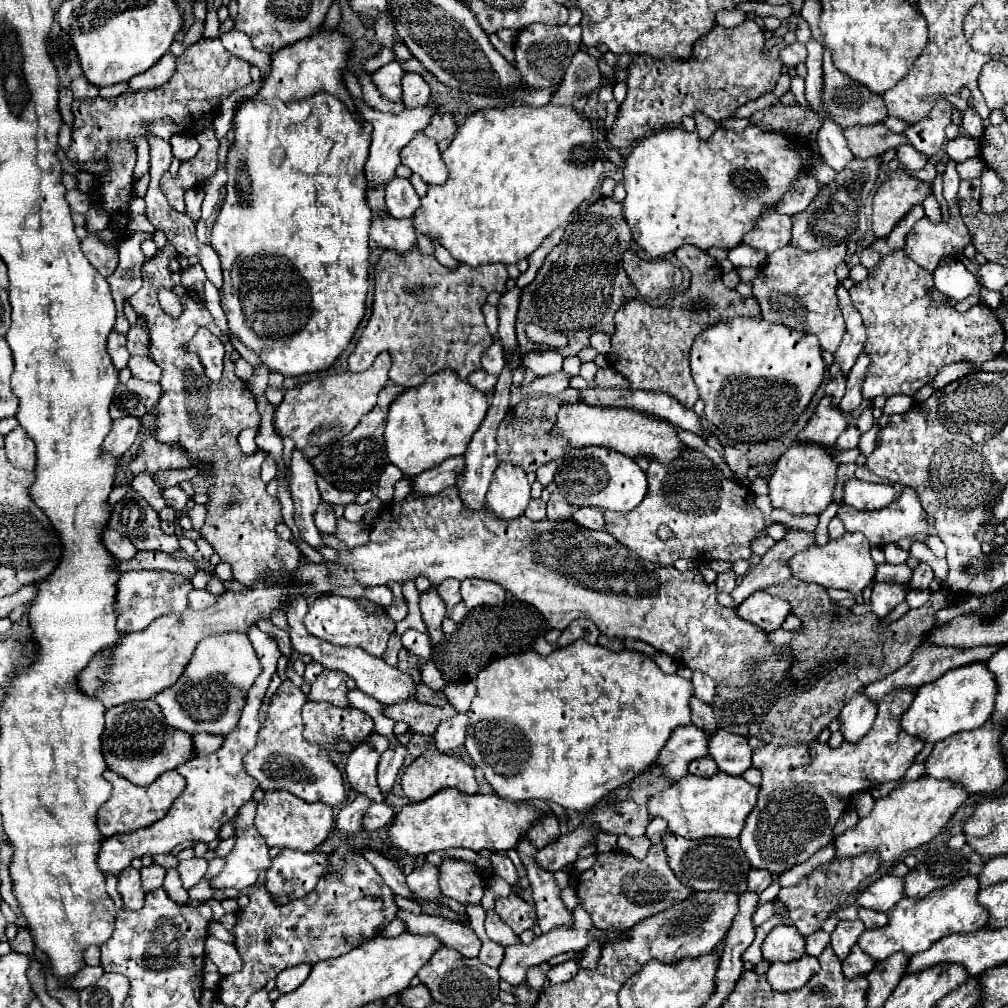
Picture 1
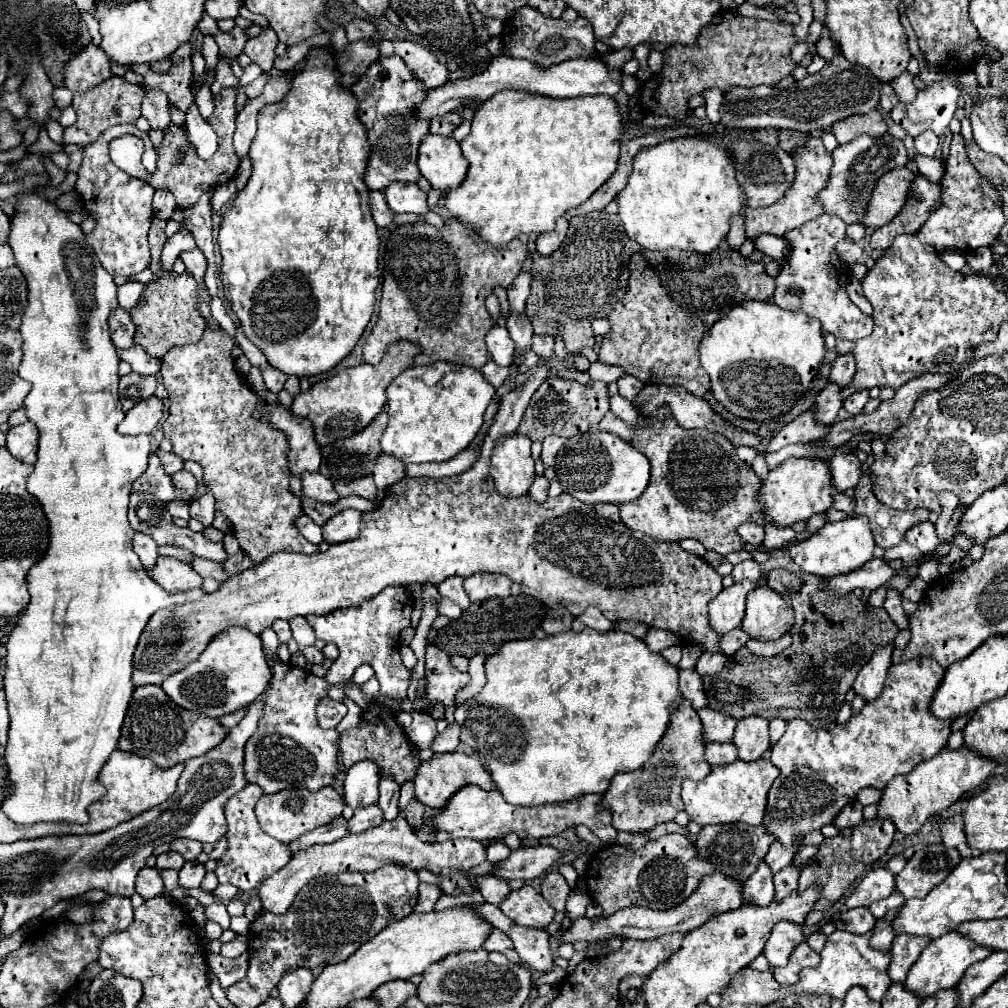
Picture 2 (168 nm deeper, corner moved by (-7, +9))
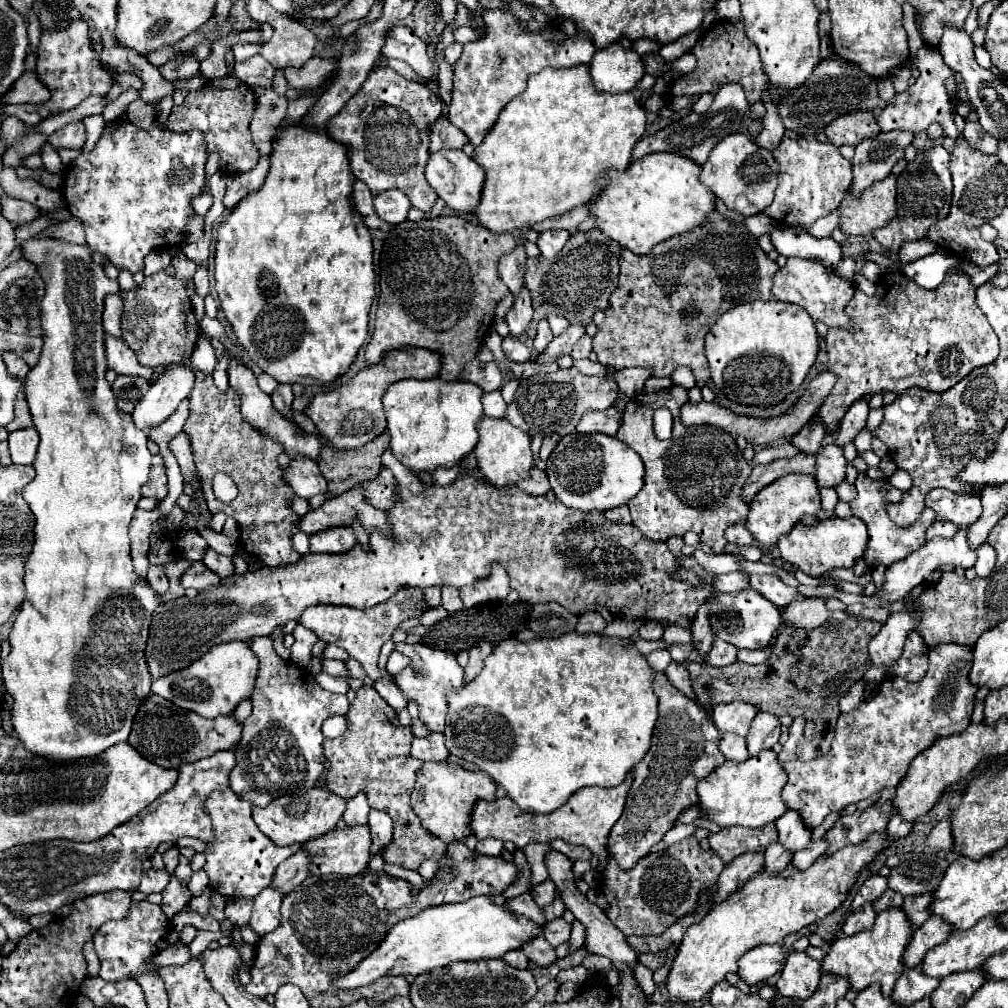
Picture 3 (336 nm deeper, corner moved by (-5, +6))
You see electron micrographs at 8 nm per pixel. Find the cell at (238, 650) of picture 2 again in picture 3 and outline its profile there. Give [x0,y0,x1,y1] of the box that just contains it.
[152,643,258,719]

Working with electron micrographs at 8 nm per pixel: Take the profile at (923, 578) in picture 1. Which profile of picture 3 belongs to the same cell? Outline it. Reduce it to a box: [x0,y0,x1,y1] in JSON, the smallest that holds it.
[926,489,983,527]

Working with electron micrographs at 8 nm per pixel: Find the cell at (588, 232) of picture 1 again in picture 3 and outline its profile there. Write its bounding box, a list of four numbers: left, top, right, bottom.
[524,229,622,335]

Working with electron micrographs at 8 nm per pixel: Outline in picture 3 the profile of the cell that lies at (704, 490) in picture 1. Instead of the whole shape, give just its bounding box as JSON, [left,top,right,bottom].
[618,385,752,553]

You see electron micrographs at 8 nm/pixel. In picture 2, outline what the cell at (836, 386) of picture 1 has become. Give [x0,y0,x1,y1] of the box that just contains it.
[816,384,842,424]

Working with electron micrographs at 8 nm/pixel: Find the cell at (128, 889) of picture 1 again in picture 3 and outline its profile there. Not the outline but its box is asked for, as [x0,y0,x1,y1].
[138,869,168,895]

